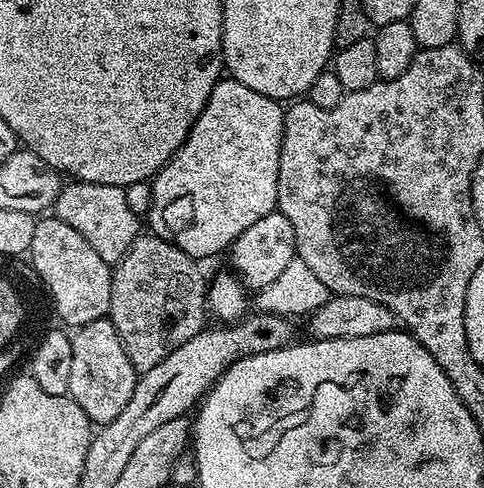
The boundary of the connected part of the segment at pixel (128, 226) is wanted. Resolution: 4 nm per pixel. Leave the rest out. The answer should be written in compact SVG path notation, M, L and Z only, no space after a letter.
M73 180L62 185L51 210L59 220L71 224L71 228L75 228L75 232L79 232L79 236L83 236L105 262L116 264L127 256L131 244L139 236L137 214L129 207L129 198L125 194L128 193L124 186Z

